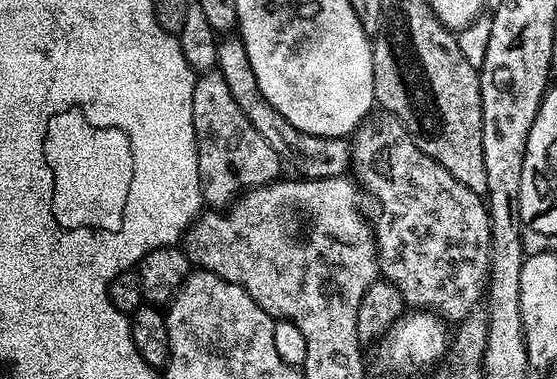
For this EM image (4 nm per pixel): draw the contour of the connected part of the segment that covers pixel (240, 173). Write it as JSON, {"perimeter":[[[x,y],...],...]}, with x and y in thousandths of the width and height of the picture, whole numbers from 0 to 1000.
{"perimeter":[[[386,179],[352,198],[343,253],[343,317],[350,327],[357,475],[366,541],[375,549],[409,549],[443,501],[479,491],[506,467],[508,422],[465,359],[458,327],[436,306],[436,285],[422,274],[408,211]]]}

